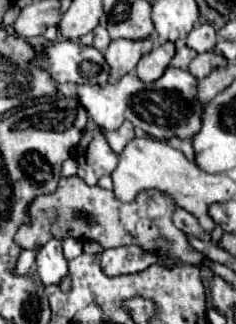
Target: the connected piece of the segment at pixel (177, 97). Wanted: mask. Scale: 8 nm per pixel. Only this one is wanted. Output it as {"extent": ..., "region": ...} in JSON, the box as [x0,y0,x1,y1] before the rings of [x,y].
{"extent":[76,67,202,141],"region":[[[168,67],[164,75],[154,83],[142,83],[136,75],[124,75],[120,81],[106,83],[104,87],[76,85],[76,95],[80,105],[86,109],[88,117],[98,127],[118,129],[124,123],[124,119],[128,119],[132,121],[134,127],[140,127],[148,135],[166,141],[174,135],[180,139],[188,139],[196,135],[200,129],[202,105],[196,101],[196,93],[192,93],[192,85],[196,85],[196,79],[188,71]]]}

